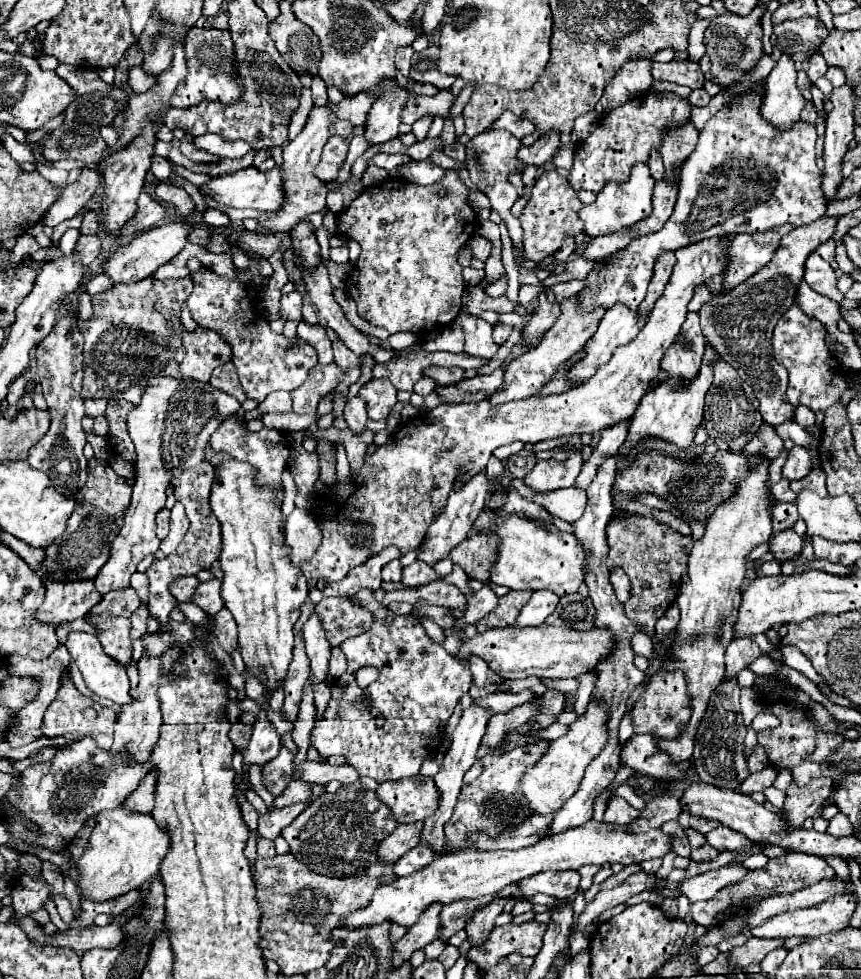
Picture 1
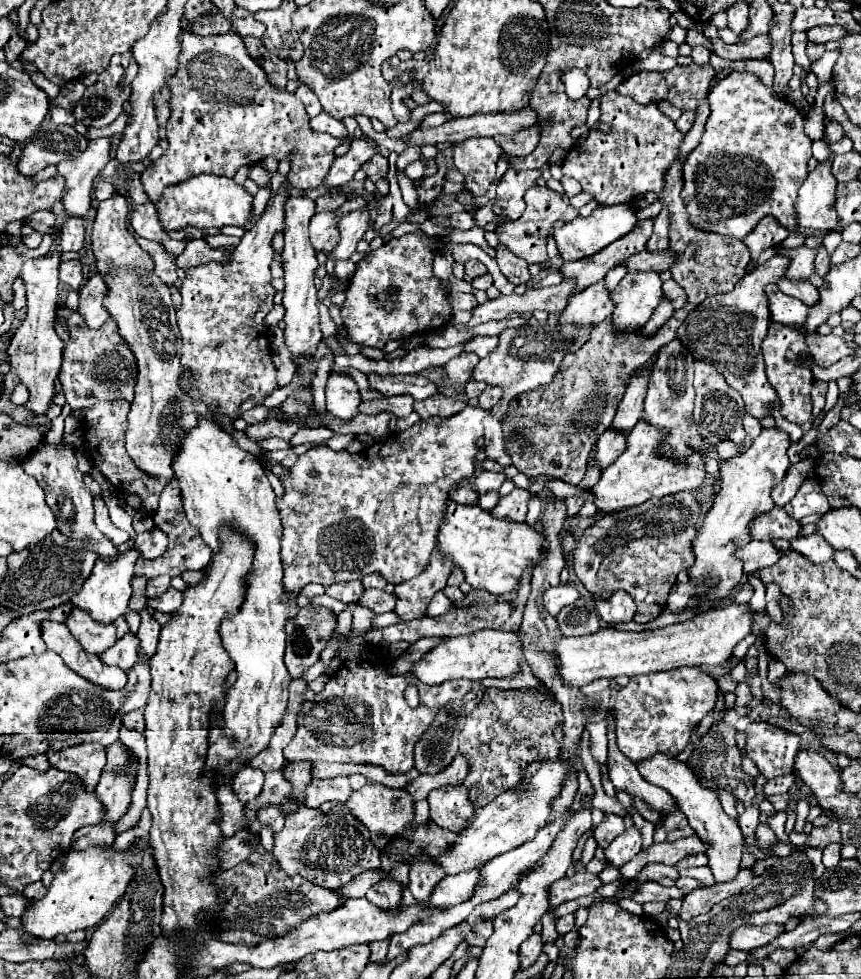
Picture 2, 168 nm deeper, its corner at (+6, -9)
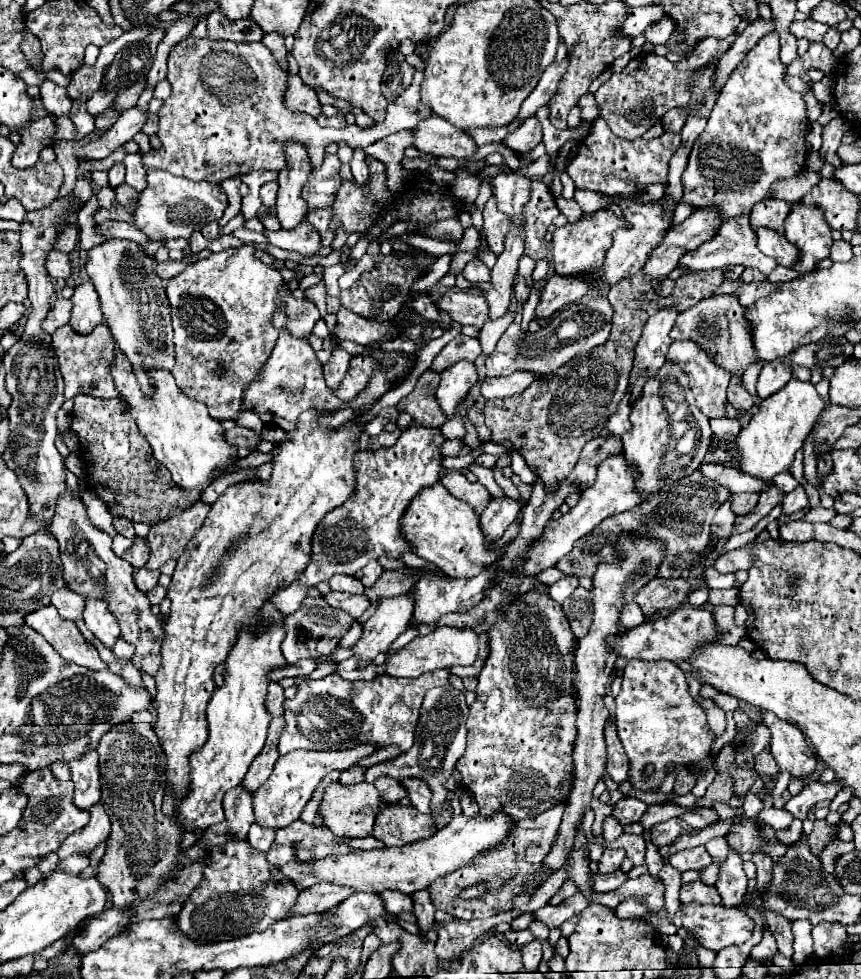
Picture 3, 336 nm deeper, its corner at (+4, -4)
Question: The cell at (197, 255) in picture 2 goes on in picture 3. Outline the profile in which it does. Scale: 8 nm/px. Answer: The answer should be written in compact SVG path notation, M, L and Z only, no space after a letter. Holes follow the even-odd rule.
M188 255L186 261L162 261L162 263L156 263L154 267L154 273L160 277L160 279L170 279L174 277L176 273L180 273L180 269L184 269L186 265L194 263L196 261L196 255Z

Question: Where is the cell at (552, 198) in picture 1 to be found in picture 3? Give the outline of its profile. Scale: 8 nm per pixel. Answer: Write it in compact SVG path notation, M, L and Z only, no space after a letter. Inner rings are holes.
M532 181L532 197L528 201L528 209L524 211L526 223L526 255L532 259L546 259L548 255L548 243L544 241L544 235L548 227L552 225L552 219L558 215L556 201L550 193L550 189L542 181Z

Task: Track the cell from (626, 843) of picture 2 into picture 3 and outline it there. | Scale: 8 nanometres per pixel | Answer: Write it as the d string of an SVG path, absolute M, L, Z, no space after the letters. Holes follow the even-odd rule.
M606 849L598 861L598 873L606 875L606 873L614 873L620 869L622 861L624 861L626 853L624 849Z

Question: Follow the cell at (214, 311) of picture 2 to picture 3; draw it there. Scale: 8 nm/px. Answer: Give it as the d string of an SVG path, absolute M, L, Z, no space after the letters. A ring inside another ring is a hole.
M242 245L184 267L166 285L172 307L176 385L192 399L208 407L216 421L236 419L242 391L276 343L278 329L272 325L274 299L282 277L272 267L254 259L254 245Z

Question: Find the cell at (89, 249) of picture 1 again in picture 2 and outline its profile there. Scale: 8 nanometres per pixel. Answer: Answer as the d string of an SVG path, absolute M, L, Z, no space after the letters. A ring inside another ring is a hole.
M68 260L60 264L60 282L68 284L74 290L80 290L82 286L82 264L80 260Z

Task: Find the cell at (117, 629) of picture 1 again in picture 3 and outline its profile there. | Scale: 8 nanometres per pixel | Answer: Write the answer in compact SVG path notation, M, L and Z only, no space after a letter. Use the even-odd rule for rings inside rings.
M58 589L52 595L52 605L58 609L60 617L70 621L76 621L84 611L84 599L76 597L76 593L72 593L70 589Z

